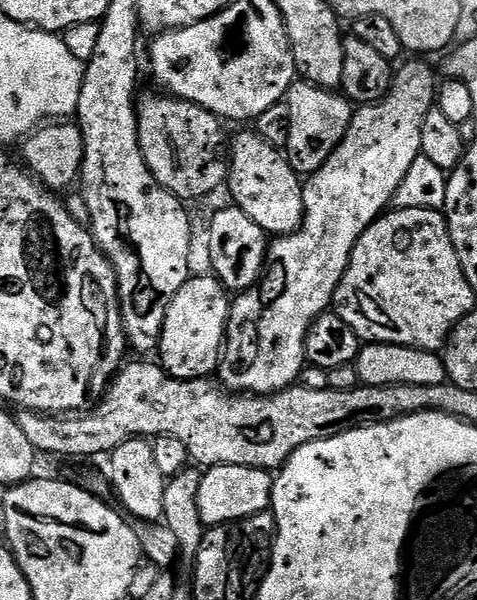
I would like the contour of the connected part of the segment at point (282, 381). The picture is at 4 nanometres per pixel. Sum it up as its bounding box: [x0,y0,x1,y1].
[216,59,436,396]

